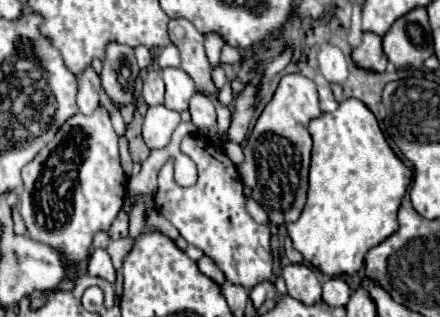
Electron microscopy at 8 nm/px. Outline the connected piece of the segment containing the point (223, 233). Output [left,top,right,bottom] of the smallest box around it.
[155,134,273,288]

